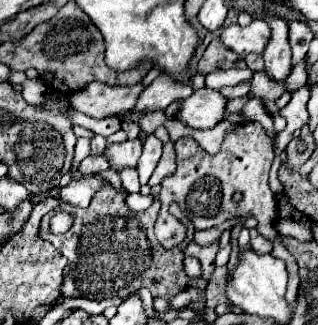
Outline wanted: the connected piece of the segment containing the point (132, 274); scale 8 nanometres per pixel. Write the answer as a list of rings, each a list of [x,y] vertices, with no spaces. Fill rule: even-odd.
[[[106,184],[94,194],[88,208],[74,208],[60,202],[60,206],[66,206],[66,212],[74,218],[74,222],[68,232],[58,236],[50,230],[52,214],[44,216],[40,224],[40,236],[52,242],[52,246],[56,246],[58,252],[68,258],[64,282],[60,286],[64,296],[80,296],[88,300],[126,298],[128,294],[134,294],[146,286],[152,296],[172,300],[178,292],[190,286],[190,276],[182,266],[182,250],[186,242],[166,250],[154,236],[154,222],[158,218],[160,202],[154,200],[154,204],[144,212],[130,212],[124,204],[124,198],[126,192],[120,194]]]

